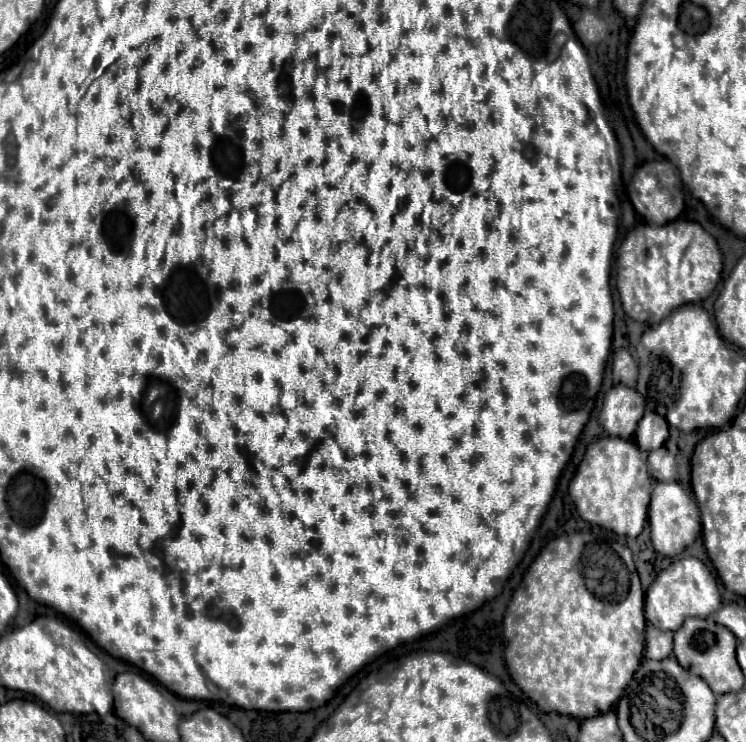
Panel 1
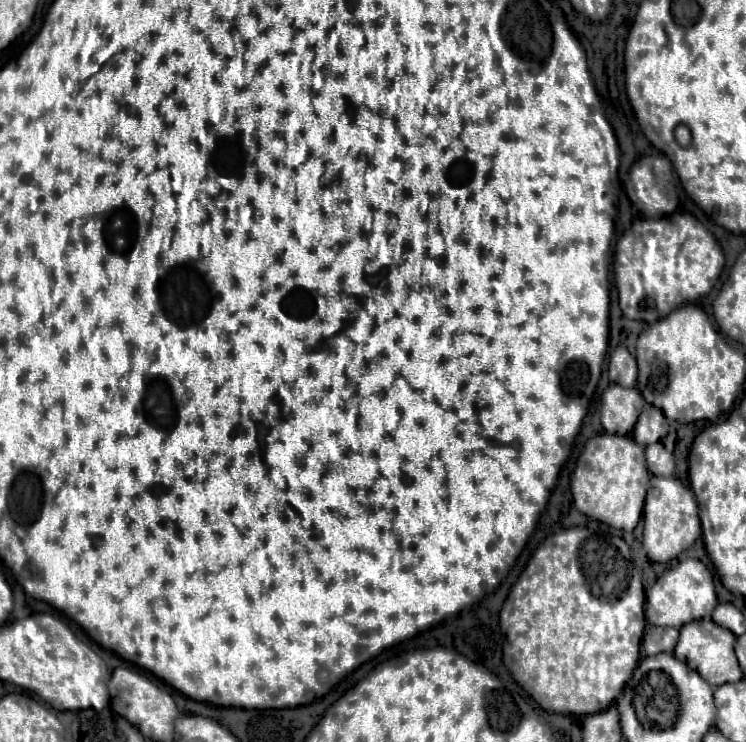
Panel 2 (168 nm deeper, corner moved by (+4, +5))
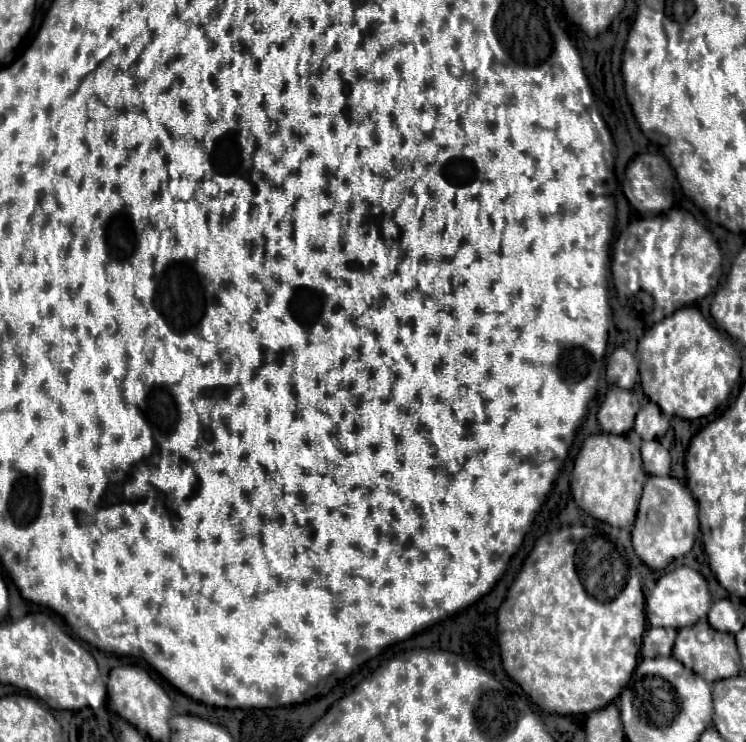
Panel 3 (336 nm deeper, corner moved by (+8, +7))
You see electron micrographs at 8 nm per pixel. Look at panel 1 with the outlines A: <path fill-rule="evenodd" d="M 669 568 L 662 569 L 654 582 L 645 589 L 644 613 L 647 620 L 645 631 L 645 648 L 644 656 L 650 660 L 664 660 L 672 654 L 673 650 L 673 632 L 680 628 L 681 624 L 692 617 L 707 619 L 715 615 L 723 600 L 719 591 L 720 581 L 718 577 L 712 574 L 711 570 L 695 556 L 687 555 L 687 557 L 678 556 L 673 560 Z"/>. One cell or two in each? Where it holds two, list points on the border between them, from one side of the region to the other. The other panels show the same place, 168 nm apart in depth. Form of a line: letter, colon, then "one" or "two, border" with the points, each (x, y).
A: two, border (647, 625), (651, 624), (660, 629), (669, 630), (672, 633)

